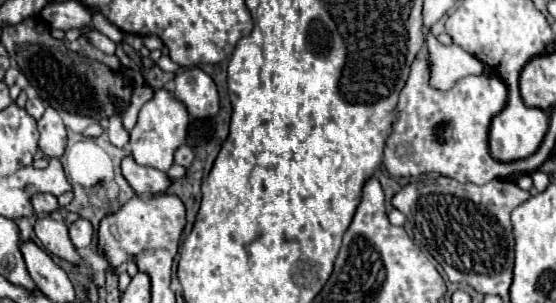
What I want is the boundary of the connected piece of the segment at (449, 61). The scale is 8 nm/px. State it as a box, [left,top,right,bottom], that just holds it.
[426,29,490,89]

